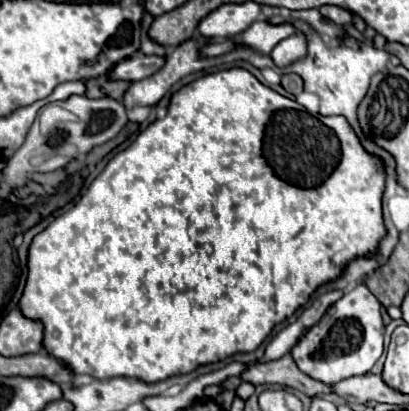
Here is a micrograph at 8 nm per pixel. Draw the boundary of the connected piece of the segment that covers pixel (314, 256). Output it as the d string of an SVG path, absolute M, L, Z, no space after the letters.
M241 67L203 75L181 87L171 97L167 115L153 121L125 151L117 153L107 163L103 173L97 175L79 203L51 221L45 231L35 235L29 247L29 279L21 297L23 315L43 321L43 349L47 353L65 361L73 373L87 373L97 379L123 375L155 383L173 375L189 373L199 365L215 363L235 353L255 351L277 323L291 317L309 301L317 287L341 277L345 265L353 259L373 257L373 253L377 253L377 245L381 243L381 237L385 237L381 211L383 189L383 159L363 149L345 117L315 117L295 99L279 95Z

